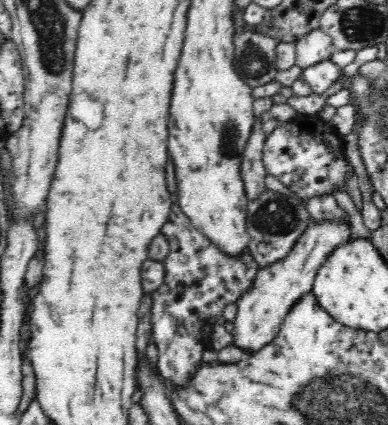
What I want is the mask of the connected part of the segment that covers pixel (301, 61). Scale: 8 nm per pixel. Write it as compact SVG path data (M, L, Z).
M322 27L304 34L296 43L296 65L302 69L330 60L336 51L330 34Z

